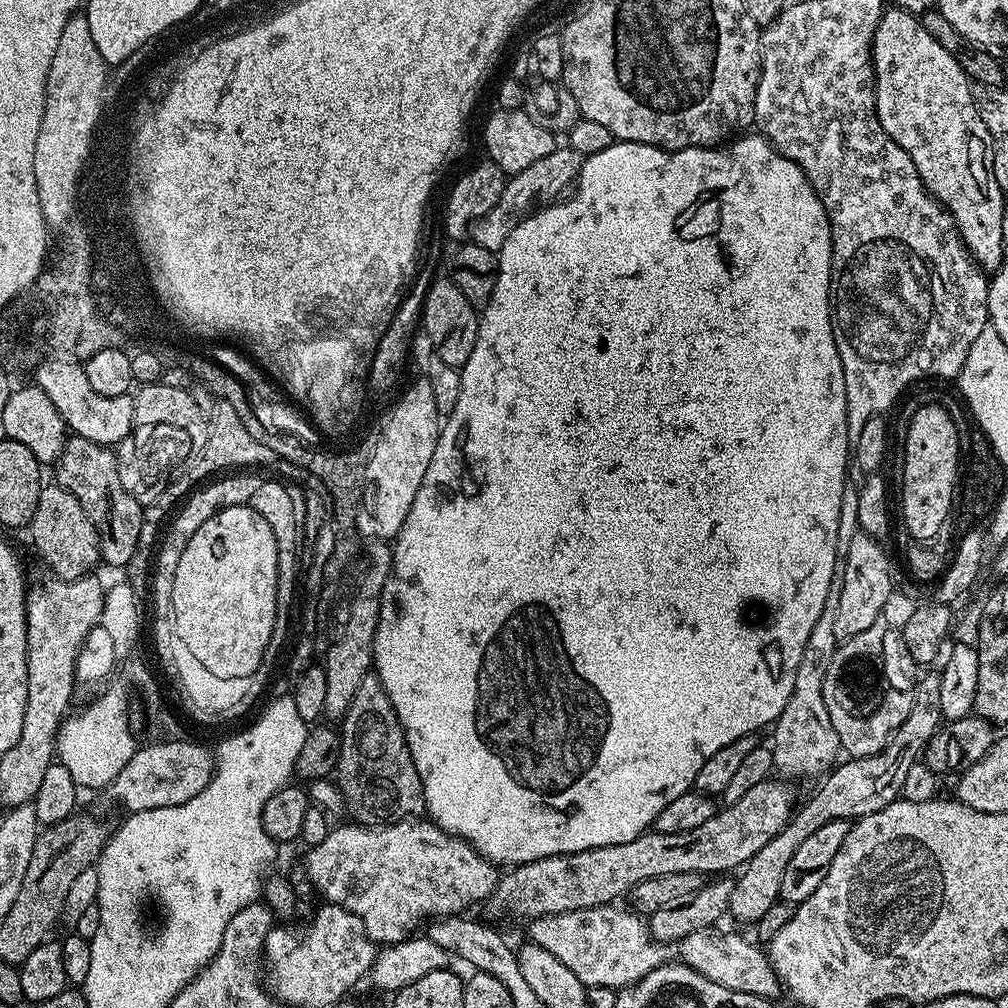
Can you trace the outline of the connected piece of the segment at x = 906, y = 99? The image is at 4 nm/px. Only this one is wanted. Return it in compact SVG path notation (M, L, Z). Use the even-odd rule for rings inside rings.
M895 6L885 7L882 18L874 30L874 38L872 39L872 69L876 75L876 117L882 126L882 130L886 130L886 134L890 134L890 138L894 142L898 142L898 146L902 146L902 150L906 150L906 154L910 154L910 158L914 162L914 166L918 170L918 174L922 178L922 182L926 186L928 193L940 201L944 205L945 210L954 218L954 222L960 231L960 236L964 239L964 245L967 246L968 253L972 255L977 266L984 269L985 273L988 274L997 272L1000 269L1002 258L1006 255L1006 248L1004 248L1006 238L1002 234L1002 214L1006 210L1006 198L994 178L994 146L990 138L990 130L986 130L986 122L982 122L982 118L978 114L976 103L972 97L973 81L964 73L963 66L956 61L956 57L950 54L950 50L946 50L938 42L934 42L934 38L930 38L930 34L926 34L926 30L922 26L920 16L917 13L908 12L904 8Z

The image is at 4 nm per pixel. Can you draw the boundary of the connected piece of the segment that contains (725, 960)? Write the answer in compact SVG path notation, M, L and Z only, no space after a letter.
M719 927L703 928L686 938L682 938L674 948L679 963L693 968L712 982L726 986L730 990L738 990L746 994L776 998L781 995L782 985L772 964L768 961L767 951L759 943L751 944L743 940L736 932L719 932Z

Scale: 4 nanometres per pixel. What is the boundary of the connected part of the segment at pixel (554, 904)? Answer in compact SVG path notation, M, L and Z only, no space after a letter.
M780 778L758 782L758 786L746 790L738 802L721 807L710 822L702 822L702 826L689 832L662 834L649 830L625 844L598 846L509 867L488 897L486 907L496 916L507 912L527 918L553 916L612 904L619 901L616 900L619 896L627 897L638 882L658 878L658 874L728 874L731 868L736 870L747 864L792 819L792 792L783 783L787 784Z

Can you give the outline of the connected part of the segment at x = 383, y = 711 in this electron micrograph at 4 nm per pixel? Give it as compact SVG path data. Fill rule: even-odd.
M375 674L362 678L354 699L350 702L348 713L342 718L340 732L340 753L334 773L334 782L340 787L344 796L344 808L352 811L351 819L364 826L390 824L394 820L416 818L425 811L424 787L418 778L418 770L414 766L414 758L408 749L402 726L398 722L398 714Z

